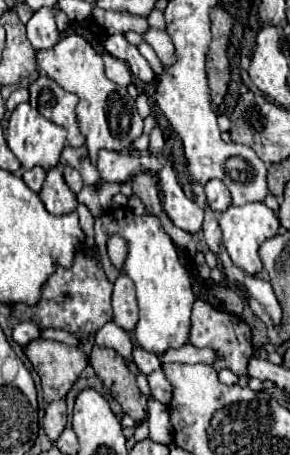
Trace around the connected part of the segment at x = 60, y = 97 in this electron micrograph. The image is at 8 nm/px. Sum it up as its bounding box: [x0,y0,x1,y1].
[29,74,85,148]

